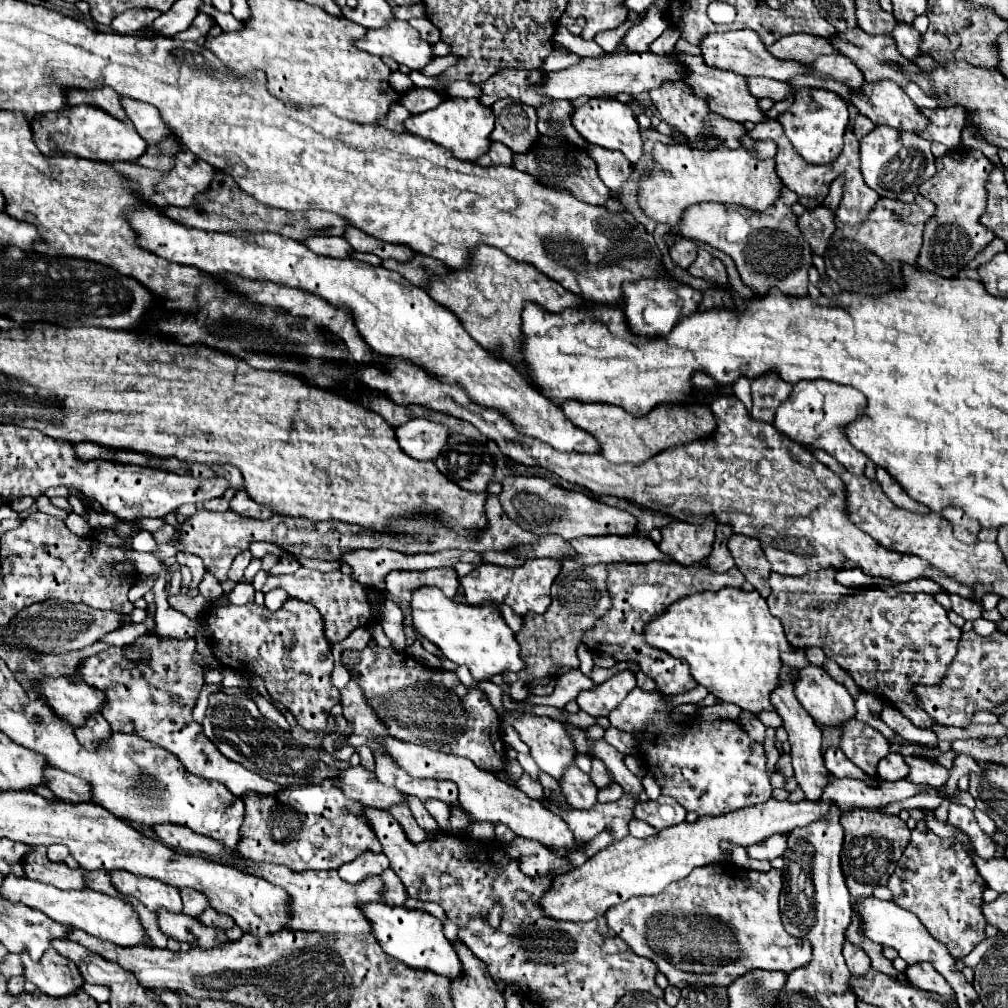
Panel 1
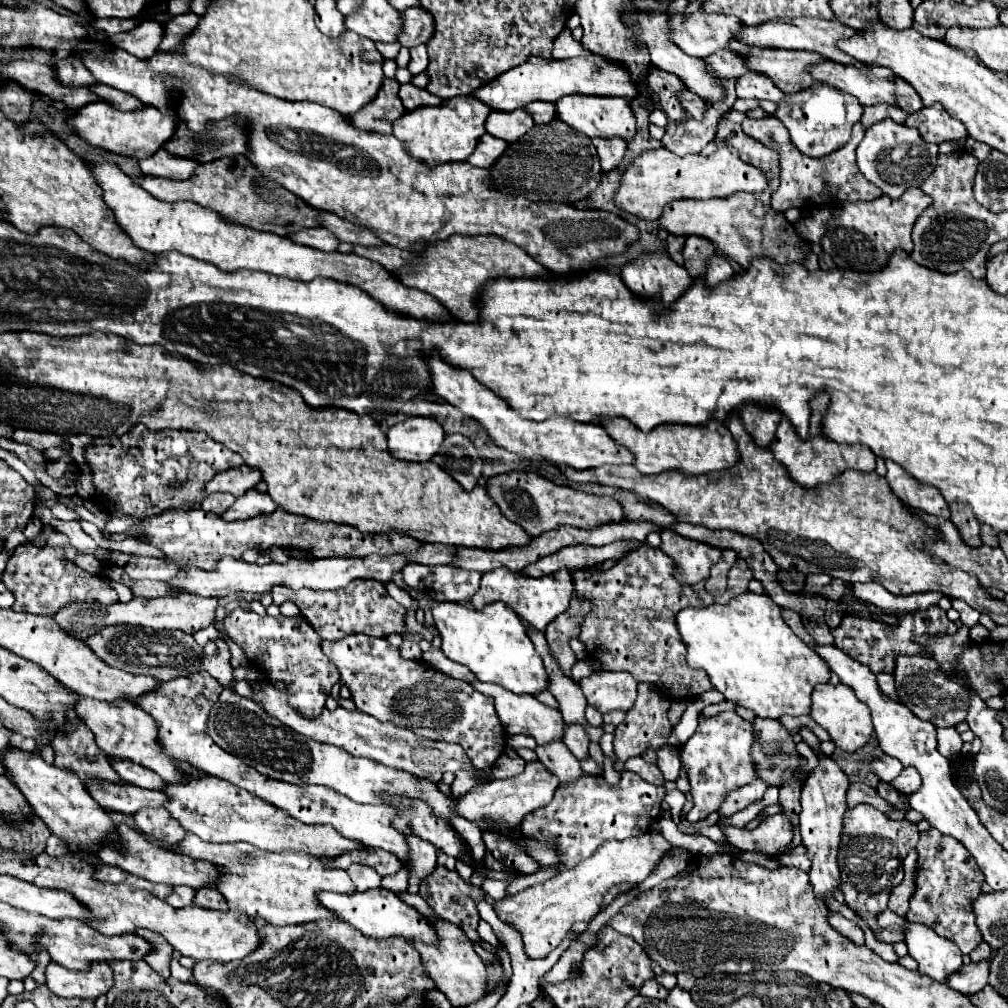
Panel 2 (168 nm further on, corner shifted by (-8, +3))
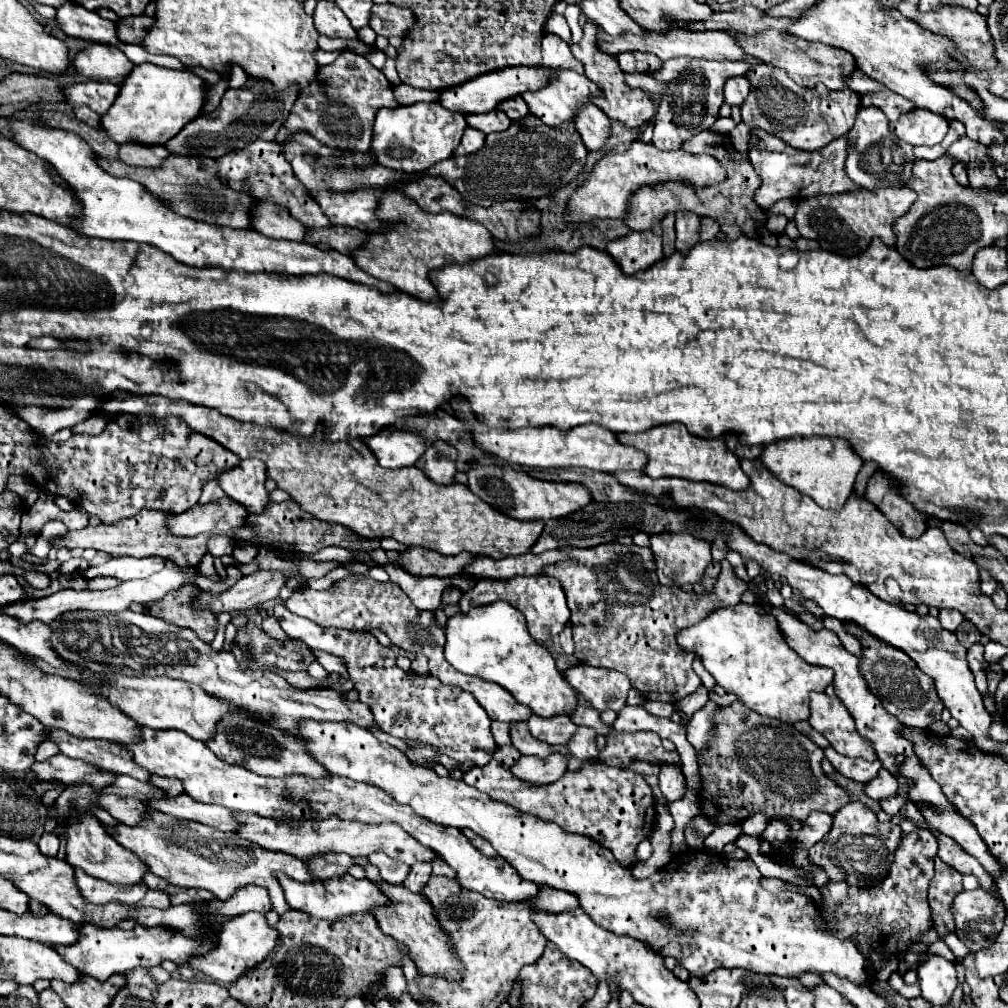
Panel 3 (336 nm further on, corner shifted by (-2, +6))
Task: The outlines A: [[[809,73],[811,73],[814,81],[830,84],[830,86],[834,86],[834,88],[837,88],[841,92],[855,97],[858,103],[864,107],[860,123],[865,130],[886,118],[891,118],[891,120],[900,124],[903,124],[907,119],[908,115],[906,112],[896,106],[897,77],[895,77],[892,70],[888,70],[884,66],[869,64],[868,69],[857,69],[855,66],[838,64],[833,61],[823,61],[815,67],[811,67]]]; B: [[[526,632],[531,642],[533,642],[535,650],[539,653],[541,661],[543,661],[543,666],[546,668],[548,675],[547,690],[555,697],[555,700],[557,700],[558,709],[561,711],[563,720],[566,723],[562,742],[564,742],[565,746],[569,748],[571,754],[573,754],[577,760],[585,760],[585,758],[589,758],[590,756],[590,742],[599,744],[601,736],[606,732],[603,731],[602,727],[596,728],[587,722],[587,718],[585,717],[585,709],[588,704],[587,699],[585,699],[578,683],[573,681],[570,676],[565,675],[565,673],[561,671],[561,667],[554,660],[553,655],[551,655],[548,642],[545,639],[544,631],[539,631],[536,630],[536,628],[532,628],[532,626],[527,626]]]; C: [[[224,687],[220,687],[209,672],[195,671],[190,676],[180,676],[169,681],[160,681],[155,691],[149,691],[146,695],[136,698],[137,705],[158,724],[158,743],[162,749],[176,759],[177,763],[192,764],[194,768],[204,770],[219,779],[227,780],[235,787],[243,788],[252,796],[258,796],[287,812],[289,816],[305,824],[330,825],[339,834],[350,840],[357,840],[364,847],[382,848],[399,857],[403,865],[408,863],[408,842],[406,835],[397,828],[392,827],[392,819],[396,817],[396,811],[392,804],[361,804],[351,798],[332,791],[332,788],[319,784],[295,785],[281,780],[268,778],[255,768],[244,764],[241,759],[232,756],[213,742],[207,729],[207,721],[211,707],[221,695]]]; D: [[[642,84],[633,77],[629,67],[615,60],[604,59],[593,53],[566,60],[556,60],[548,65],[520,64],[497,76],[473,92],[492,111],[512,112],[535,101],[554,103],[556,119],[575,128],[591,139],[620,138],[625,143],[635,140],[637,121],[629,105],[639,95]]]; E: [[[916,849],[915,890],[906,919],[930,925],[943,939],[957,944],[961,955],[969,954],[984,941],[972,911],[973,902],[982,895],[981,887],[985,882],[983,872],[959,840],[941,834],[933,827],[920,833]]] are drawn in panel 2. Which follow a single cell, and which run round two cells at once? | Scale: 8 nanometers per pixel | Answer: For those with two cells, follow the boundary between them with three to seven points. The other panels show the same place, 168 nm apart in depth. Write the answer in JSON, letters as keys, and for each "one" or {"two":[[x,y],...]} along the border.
{"A":{"two":[[895,105],[883,102],[864,107]]},"B":{"two":[[566,724],[578,724],[590,741]]},"C":"one","D":{"two":[[629,100],[615,95],[575,94],[561,96],[553,102]]},"E":"one"}

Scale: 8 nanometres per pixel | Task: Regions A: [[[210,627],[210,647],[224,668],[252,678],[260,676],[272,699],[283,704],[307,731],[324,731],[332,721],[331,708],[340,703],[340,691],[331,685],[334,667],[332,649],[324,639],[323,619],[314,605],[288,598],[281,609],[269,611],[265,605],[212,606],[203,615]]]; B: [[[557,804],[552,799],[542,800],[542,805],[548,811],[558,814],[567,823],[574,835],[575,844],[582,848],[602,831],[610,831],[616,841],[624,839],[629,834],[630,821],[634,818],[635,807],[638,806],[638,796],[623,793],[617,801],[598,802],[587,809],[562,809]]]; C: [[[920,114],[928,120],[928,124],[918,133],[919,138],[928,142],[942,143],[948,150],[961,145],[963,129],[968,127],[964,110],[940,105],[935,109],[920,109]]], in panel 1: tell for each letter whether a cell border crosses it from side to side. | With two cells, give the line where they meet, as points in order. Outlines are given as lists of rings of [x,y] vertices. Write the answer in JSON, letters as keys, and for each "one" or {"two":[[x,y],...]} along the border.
{"A":"one","B":"one","C":"one"}

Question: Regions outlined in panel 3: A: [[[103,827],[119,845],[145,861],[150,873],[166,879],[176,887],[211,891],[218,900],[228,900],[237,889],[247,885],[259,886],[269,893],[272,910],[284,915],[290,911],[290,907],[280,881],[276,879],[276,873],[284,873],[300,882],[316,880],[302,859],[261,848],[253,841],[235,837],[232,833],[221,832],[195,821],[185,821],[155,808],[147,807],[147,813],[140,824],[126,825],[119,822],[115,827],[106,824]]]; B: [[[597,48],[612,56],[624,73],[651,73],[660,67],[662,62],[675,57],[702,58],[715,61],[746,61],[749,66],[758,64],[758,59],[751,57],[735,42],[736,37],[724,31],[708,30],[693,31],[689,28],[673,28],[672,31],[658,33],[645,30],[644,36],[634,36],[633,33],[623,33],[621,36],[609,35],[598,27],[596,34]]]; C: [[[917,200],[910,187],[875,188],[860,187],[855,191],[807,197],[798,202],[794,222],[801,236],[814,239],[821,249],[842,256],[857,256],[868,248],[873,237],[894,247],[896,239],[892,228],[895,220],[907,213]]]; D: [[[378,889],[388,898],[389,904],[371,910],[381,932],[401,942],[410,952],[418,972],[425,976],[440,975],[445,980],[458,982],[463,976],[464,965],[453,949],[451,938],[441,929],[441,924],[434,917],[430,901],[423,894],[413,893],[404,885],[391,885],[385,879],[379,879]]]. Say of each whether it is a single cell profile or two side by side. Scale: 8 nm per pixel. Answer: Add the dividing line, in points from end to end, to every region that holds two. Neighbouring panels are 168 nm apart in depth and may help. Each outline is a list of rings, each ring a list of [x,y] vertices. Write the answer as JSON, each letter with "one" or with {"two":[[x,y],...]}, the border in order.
{"A":"one","B":{"two":[[615,55],[629,50],[639,51],[652,53],[661,62]]},"C":"one","D":"one"}

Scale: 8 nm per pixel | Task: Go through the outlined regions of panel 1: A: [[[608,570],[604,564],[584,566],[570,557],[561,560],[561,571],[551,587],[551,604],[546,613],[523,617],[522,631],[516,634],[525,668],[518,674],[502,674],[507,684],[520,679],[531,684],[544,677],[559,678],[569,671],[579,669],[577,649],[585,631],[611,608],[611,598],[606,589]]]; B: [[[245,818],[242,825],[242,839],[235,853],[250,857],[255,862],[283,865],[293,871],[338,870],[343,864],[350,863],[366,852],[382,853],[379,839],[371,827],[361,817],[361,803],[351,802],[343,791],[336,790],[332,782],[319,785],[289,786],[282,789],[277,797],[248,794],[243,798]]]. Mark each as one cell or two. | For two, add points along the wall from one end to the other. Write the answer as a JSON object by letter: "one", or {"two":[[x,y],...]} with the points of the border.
{"A":"one","B":"one"}

